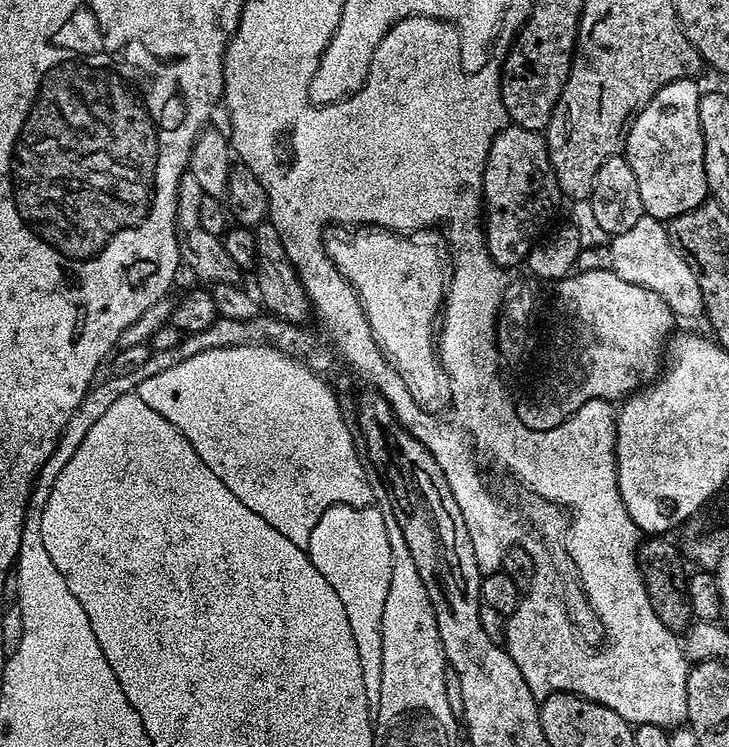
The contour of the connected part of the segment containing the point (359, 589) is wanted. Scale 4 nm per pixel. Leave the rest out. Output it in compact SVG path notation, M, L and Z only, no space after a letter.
M335 504L333 508L327 508L322 518L318 518L318 526L314 526L306 549L318 574L322 574L322 578L326 578L330 586L334 586L334 594L338 594L339 600L342 601L342 610L346 610L346 618L350 622L350 634L354 634L354 646L358 646L358 662L362 662L362 682L366 682L366 702L368 709L374 714L378 710L382 686L382 609L386 606L386 594L390 591L392 565L390 542L386 538L386 530L390 524L385 513L381 512L376 506L355 508Z

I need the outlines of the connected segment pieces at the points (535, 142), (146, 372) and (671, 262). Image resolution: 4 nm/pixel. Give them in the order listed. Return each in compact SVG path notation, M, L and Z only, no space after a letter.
M505 126L501 129L484 163L484 242L495 264L505 270L511 270L515 264L523 265L534 241L541 235L540 227L551 218L556 200L560 199L547 139L525 128Z
M220 316L208 329L185 335L176 346L167 350L151 351L143 365L138 366L130 374L119 375L118 377L108 374L104 376L104 381L101 379L99 382L93 383L88 393L82 398L82 402L78 402L78 410L74 410L74 414L70 414L70 422L66 422L62 434L56 439L56 445L50 454L50 458L46 458L42 470L36 475L32 492L36 496L40 496L40 500L50 498L50 490L54 486L58 474L62 474L62 466L66 466L66 462L70 462L70 458L74 458L74 450L78 450L82 438L86 438L86 430L90 430L90 426L94 426L94 422L98 422L98 418L102 418L102 414L106 414L106 410L113 402L118 402L118 398L135 392L139 384L146 382L146 378L154 378L154 374L158 374L162 370L170 370L170 366L178 366L178 362L186 362L186 358L194 358L194 354L202 354L206 350L214 350L215 348L224 348L224 340L232 340L232 336L256 336L260 342L275 338L281 325L275 319L267 319L235 320L234 318Z
M645 214L638 218L638 223L630 226L626 234L611 237L610 251L612 261L610 267L626 282L634 282L646 290L654 290L670 306L673 317L696 316L704 312L704 299L702 290L698 290L698 278L694 278L694 270L690 270L688 263L674 250L668 237L667 227L661 221Z

